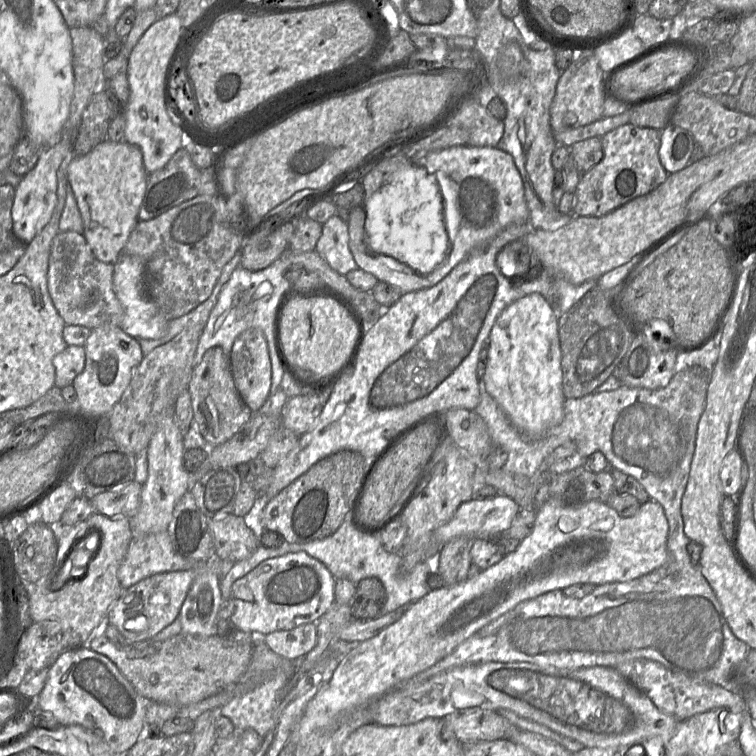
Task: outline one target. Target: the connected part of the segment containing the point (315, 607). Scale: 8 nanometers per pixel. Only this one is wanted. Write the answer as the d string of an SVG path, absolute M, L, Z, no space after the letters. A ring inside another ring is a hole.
M305 552L267 559L232 584L229 600L233 602L235 610L229 620L233 628L251 633L253 638L277 630L291 630L306 623L316 623L335 602L335 581L336 578L324 564Z

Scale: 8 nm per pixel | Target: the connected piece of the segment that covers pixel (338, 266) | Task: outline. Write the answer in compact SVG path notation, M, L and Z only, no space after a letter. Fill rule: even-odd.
M339 216L330 217L322 227L322 234L315 250L336 272L346 275L358 266L349 249L347 221Z

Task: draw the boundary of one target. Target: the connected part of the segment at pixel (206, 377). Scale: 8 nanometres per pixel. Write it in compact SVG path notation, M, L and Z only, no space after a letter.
M221 347L210 348L195 366L189 384L193 419L205 440L219 446L233 437L249 421L253 411L241 398L230 368L230 355Z

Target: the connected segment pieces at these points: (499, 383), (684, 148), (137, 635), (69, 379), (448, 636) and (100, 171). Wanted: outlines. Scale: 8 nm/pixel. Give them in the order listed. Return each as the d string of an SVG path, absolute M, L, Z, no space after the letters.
M528 294L507 306L487 340L483 382L511 423L529 437L540 437L564 418L559 315L540 294Z
M669 124L660 130L658 155L668 174L680 171L688 165L694 144L690 132L679 126Z
M214 558L190 570L158 573L144 578L123 590L108 613L108 624L114 626L130 642L150 640L179 617L182 604L199 571L211 570L223 578L233 565L231 561Z
M68 345L65 350L57 354L53 358L55 386L63 388L71 385L84 370L85 359L85 349L80 345Z
M554 498L547 500L536 511L536 521L532 532L521 540L519 546L514 552L505 555L495 565L481 570L476 576L470 577L460 584L453 586L444 586L439 589L430 590L422 599L413 602L406 613L401 616L396 622L386 627L376 636L360 642L354 649L343 656L331 679L318 689L316 694L304 707L302 717L300 718L300 727L303 727L304 733L312 733L314 730L328 725L341 714L349 714L352 711L368 706L370 703L388 693L389 691L395 689L404 682L413 680L413 678L417 674L425 671L426 669L430 668L431 666L451 654L462 642L471 637L482 627L512 610L515 606L525 600L535 598L552 590L563 590L564 588L574 584L586 583L597 586L612 582L630 581L656 570L667 561L668 529L668 521L665 516L664 509L658 502L654 500L649 500L646 503L642 504L639 511L634 516L628 518L619 516L618 513L607 503L600 501L590 501L579 506L569 507L561 504Z
M104 140L87 154L74 156L67 169L67 180L82 217L82 234L85 240L98 260L114 264L122 254L131 232L139 222L138 213L148 180L148 173L144 168L140 149L124 141Z

